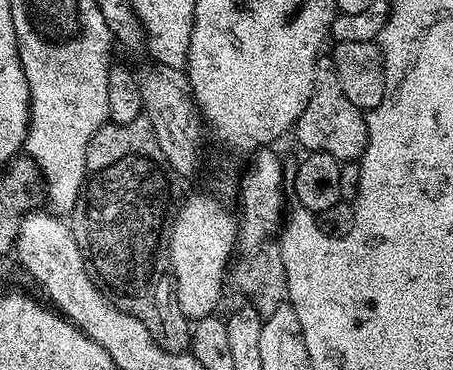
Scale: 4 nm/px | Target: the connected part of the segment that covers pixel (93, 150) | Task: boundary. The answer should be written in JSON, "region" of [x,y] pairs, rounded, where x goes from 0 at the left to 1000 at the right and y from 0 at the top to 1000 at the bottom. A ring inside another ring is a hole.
{"region":[[[316,311],[291,322],[291,332],[223,338],[194,386],[190,451],[196,476],[181,503],[172,546],[163,551],[159,616],[201,741],[247,822],[265,841],[309,862],[318,884],[327,884],[331,914],[362,938],[362,949],[413,951],[424,868],[404,851],[402,832],[393,827],[375,732],[375,611],[389,595],[389,478],[362,430],[362,408],[353,408],[353,386],[344,386],[344,354],[336,354],[331,324]]]}

